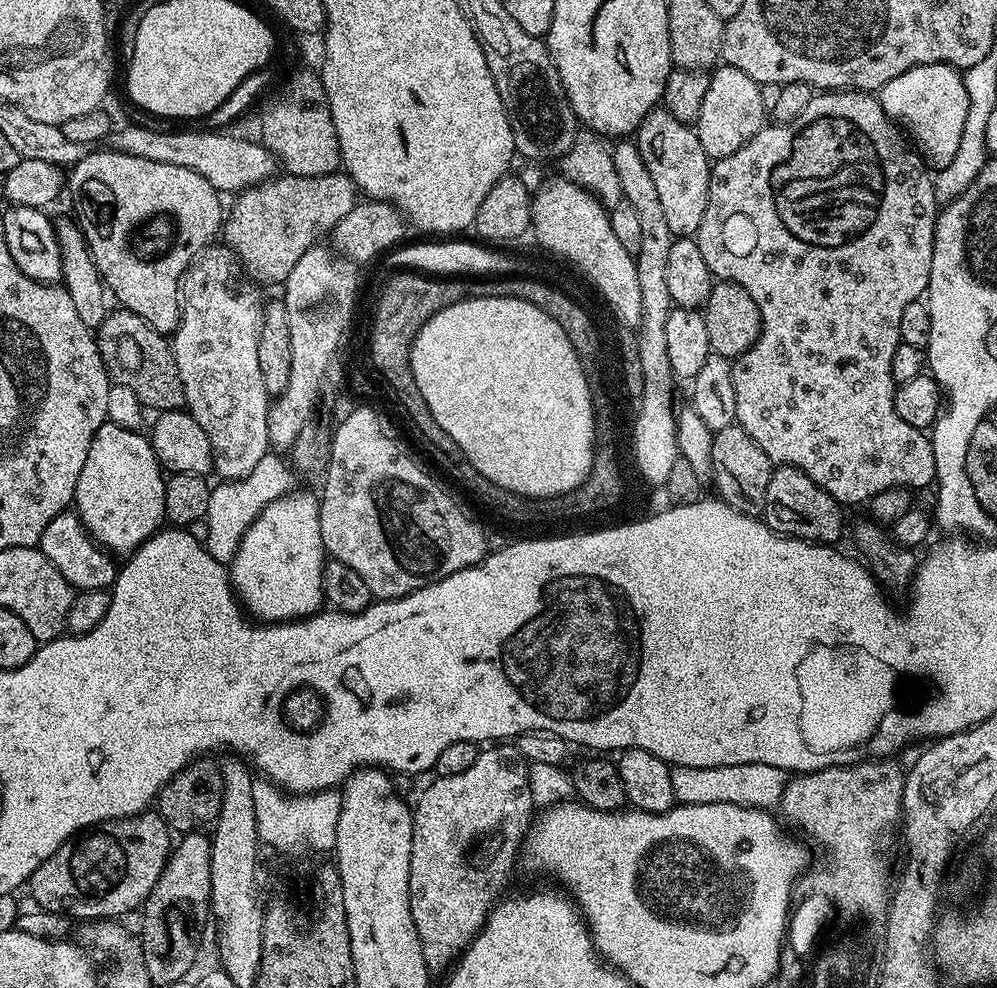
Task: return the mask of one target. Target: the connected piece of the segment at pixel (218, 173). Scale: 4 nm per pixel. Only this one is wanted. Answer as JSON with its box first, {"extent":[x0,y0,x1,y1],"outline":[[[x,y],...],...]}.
{"extent":[110,126,278,194],"outline":[[[128,126],[122,130],[117,129],[110,138],[110,144],[115,151],[128,152],[131,156],[146,157],[151,161],[194,169],[222,194],[236,194],[268,181],[277,173],[276,167],[278,168],[276,157],[263,143],[214,132],[162,132],[142,126]]]}

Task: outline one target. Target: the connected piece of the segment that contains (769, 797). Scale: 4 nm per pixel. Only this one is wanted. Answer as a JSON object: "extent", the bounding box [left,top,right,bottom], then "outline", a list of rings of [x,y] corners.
{"extent":[672,762,790,810],"outline":[[[750,762],[738,766],[710,766],[672,768],[672,785],[677,801],[681,804],[737,804],[743,808],[772,810],[780,803],[790,776],[783,768]]]}

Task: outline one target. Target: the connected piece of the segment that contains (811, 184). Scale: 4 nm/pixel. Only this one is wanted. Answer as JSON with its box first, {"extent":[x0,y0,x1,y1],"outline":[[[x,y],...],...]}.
{"extent":[694,90,938,506],"outline":[[[864,90],[821,91],[819,94],[813,95],[810,106],[806,106],[806,110],[802,110],[802,114],[798,114],[798,118],[787,122],[769,123],[761,128],[758,134],[754,134],[754,138],[750,138],[750,142],[746,142],[746,146],[742,146],[742,150],[738,150],[734,154],[730,154],[726,158],[722,158],[712,164],[706,214],[702,214],[702,226],[696,231],[694,239],[698,250],[702,250],[702,258],[706,258],[706,266],[710,266],[713,277],[720,280],[732,280],[738,286],[742,286],[742,290],[746,290],[746,294],[750,294],[750,298],[754,298],[754,302],[758,302],[758,310],[762,318],[760,336],[756,340],[756,345],[732,360],[732,381],[734,382],[734,398],[736,399],[736,424],[744,428],[746,434],[750,434],[750,438],[754,438],[754,442],[758,442],[758,446],[762,446],[762,450],[771,458],[773,465],[802,470],[819,488],[826,490],[844,506],[860,503],[860,505],[863,505],[865,502],[874,499],[878,494],[882,494],[882,490],[890,490],[891,488],[917,490],[916,488],[924,488],[928,483],[931,485],[936,478],[936,463],[934,462],[932,441],[921,429],[910,426],[910,422],[906,422],[899,416],[898,410],[894,406],[897,382],[892,377],[894,350],[898,350],[898,346],[902,343],[900,339],[902,310],[906,310],[906,306],[910,302],[921,299],[927,293],[928,283],[930,282],[930,264],[934,254],[934,230],[936,229],[936,217],[938,215],[938,203],[935,200],[934,186],[933,173],[930,171],[924,157],[906,139],[905,133],[898,127],[897,121],[891,120],[885,114],[879,99]]]}

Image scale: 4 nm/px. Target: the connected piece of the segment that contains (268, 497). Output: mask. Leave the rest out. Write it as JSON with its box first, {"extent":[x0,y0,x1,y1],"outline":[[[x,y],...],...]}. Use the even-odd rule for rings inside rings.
{"extent":[204,453,296,564],"outline":[[[277,453],[264,455],[257,466],[244,479],[221,481],[211,492],[210,506],[205,516],[208,524],[208,538],[204,543],[208,552],[218,562],[226,564],[236,555],[246,530],[256,520],[257,514],[270,502],[285,496],[295,489],[296,480],[289,466]]]}

